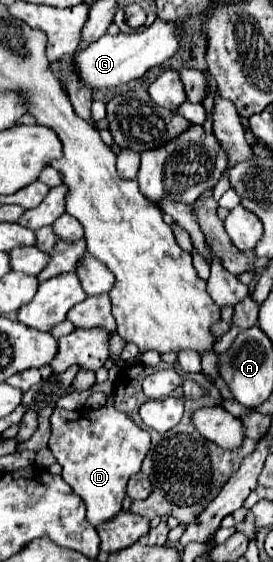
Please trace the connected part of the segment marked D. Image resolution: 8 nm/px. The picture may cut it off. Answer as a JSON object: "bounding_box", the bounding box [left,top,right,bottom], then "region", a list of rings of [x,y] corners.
{"bounding_box":[48,406,150,526],"region":[[[104,406],[98,410],[92,408],[80,408],[80,410],[62,410],[56,408],[50,416],[50,442],[48,448],[56,456],[58,464],[62,466],[62,478],[72,486],[74,494],[78,494],[86,502],[88,510],[88,522],[94,526],[106,524],[122,510],[122,500],[126,498],[126,482],[132,474],[140,472],[140,464],[144,456],[150,450],[150,434],[148,430],[142,430],[128,414],[118,412],[112,406]]]}

